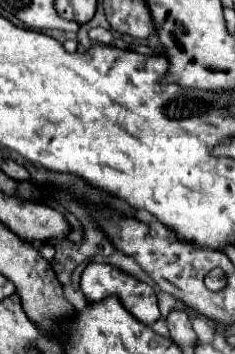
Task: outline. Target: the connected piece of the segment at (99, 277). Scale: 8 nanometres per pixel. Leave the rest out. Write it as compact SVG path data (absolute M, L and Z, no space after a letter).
M95 260L89 262L87 268L83 270L83 276L81 276L81 290L83 290L83 294L85 294L85 298L87 298L89 302L99 302L99 300L103 300L103 298L107 298L107 296L111 296L111 294L119 296L119 300L123 302L123 306L125 306L139 322L143 322L143 324L147 324L147 326L151 326L153 322L157 322L157 320L161 318L159 306L157 306L157 294L155 294L155 290L153 290L149 284L145 284L145 282L133 278L131 274L119 270L117 266L113 266L113 264L109 264L109 262L95 262Z

